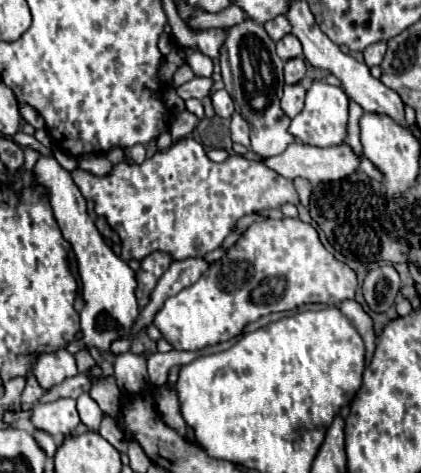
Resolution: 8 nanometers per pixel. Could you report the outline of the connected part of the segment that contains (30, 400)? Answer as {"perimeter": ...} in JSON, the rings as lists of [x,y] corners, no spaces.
{"perimeter":[[[29,373],[29,375],[27,375],[27,387],[25,387],[23,395],[21,395],[21,403],[23,403],[23,405],[33,405],[41,395],[43,395],[43,387],[37,383],[35,375]]]}

